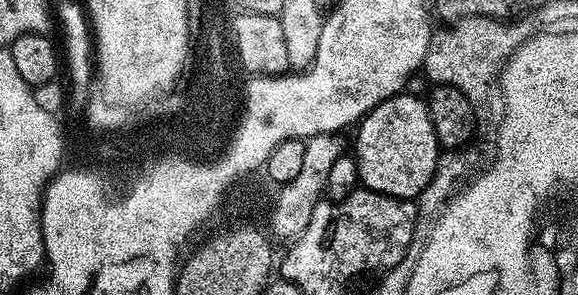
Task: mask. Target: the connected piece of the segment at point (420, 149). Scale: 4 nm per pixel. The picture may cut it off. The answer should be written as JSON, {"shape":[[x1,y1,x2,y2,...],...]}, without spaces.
{"shape":[[408,93,387,98,360,119,354,157,360,182,367,189,386,196,416,200,428,190,435,176,442,147,436,140,427,101]]}

